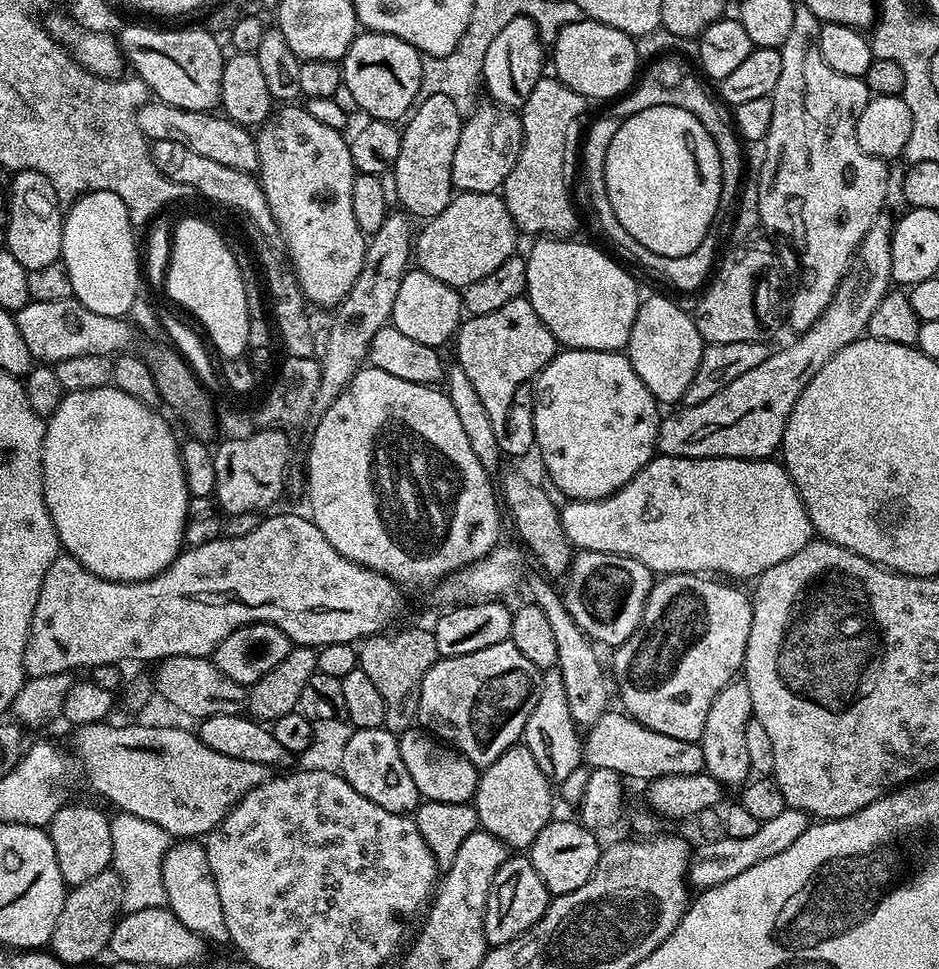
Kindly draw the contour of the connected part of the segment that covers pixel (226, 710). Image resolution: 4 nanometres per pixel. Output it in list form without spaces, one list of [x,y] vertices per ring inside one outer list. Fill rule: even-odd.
[[[171,656],[159,661],[155,665],[154,688],[168,704],[173,704],[180,712],[193,716],[196,722],[226,714],[227,716],[238,716],[246,708],[245,685],[234,682],[207,656]]]

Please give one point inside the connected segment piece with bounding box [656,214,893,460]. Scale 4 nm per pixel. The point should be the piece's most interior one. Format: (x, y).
(747, 419)

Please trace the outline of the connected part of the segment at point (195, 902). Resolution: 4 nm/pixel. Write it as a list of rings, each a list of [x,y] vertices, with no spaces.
[[[184,838],[173,843],[162,862],[162,882],[166,886],[166,904],[171,912],[191,932],[197,932],[205,941],[216,944],[229,943],[226,918],[222,914],[222,902],[218,898],[218,886],[214,886],[214,874],[210,870],[207,847],[199,839]]]

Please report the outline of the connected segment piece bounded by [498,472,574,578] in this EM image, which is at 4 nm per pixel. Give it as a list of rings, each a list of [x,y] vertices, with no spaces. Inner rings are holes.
[[[520,472],[506,473],[504,481],[501,484],[499,481],[498,488],[502,493],[503,505],[512,511],[512,524],[516,527],[517,534],[528,543],[527,551],[530,556],[532,551],[533,558],[541,564],[540,568],[549,577],[555,578],[556,575],[559,577],[567,573],[568,567],[572,565],[574,549],[562,530],[558,504],[548,497],[549,489],[539,488],[534,481],[527,480]]]

